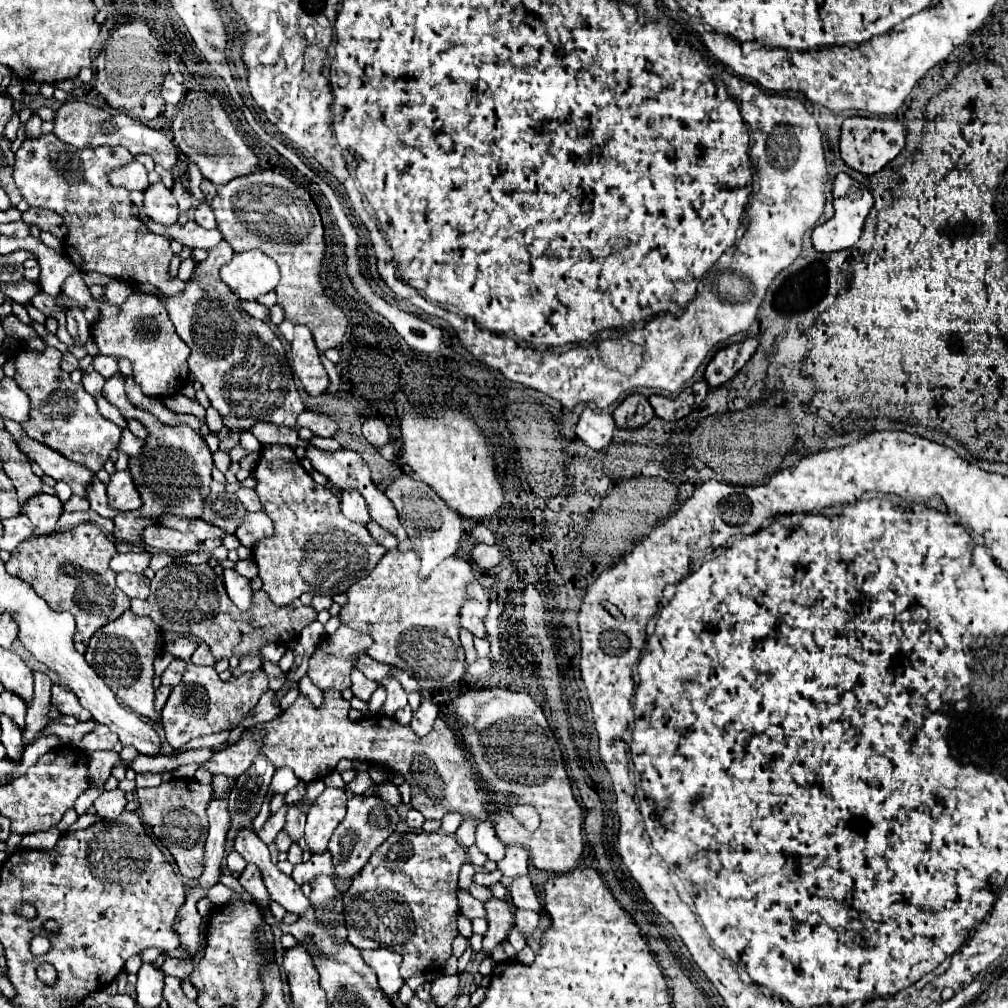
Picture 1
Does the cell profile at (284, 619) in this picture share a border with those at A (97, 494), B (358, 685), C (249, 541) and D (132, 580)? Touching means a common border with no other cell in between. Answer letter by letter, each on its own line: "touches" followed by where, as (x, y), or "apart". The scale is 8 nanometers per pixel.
A: apart
B: apart
C: apart
D: touches (147, 596)

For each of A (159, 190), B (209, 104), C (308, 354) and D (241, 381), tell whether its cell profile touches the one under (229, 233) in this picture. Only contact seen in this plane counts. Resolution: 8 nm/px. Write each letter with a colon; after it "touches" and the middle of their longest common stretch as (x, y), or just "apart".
A: apart
B: touches (236, 177)
C: touches (318, 352)
D: touches (229, 245)

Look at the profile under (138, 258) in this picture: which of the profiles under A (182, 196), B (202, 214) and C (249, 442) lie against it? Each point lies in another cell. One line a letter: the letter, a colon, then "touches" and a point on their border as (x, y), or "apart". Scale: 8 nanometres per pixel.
A: apart
B: apart
C: apart

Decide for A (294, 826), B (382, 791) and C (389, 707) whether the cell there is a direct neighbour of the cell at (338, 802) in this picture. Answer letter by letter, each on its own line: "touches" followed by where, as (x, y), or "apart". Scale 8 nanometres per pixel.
A: touches (304, 825)
B: apart
C: apart

